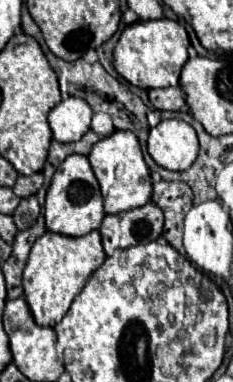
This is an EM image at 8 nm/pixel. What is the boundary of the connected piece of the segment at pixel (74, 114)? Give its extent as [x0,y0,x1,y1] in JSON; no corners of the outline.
[49,98,91,142]

